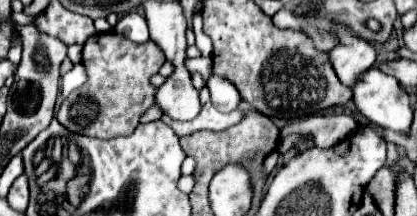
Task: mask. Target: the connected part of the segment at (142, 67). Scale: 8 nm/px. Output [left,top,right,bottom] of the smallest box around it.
[57,31,165,139]

